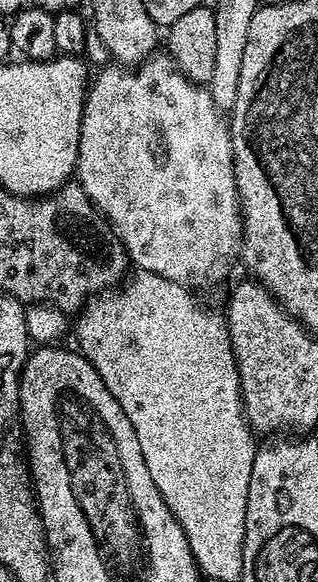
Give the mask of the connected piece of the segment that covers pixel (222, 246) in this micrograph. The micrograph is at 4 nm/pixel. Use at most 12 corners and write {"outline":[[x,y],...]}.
{"outline":[[169,55],[110,63],[77,184],[143,273],[242,251],[230,126]]}

